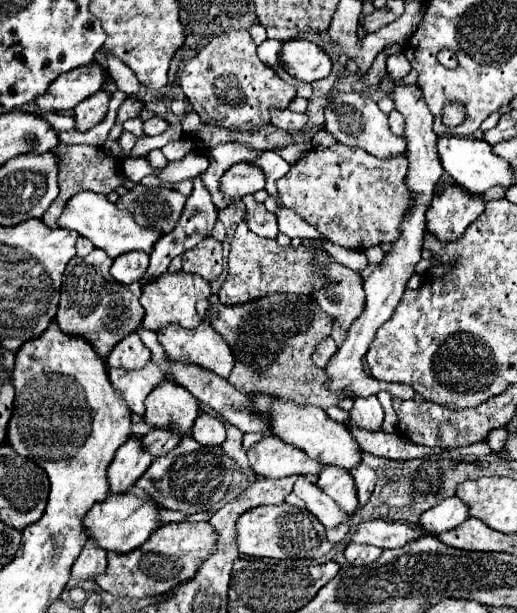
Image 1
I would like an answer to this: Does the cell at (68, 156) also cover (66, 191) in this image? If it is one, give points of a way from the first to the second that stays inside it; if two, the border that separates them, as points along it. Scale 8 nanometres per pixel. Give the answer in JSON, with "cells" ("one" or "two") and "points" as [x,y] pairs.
{"cells":"one","points":[[71,174]]}

